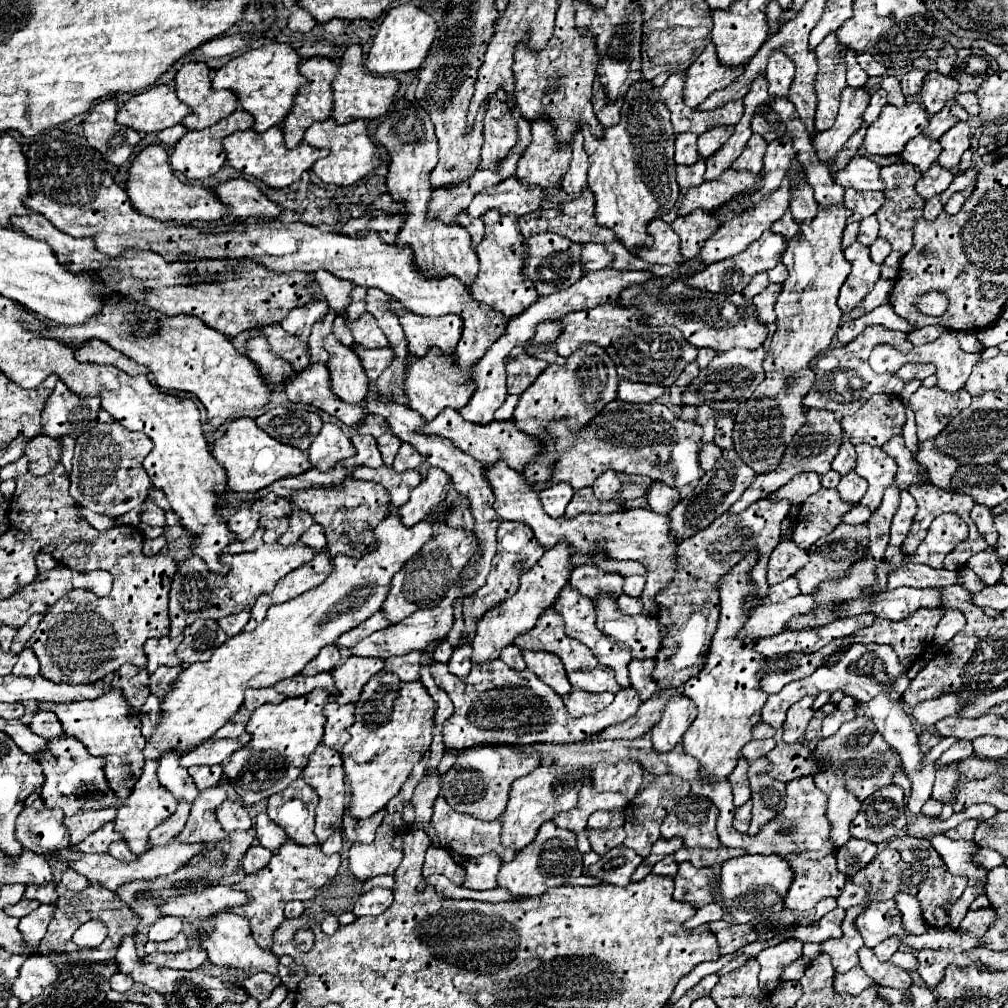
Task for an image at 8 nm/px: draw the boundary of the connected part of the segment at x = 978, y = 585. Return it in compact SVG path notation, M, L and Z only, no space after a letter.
M966 566L966 568L962 568L962 570L958 570L958 572L962 572L960 574L960 586L964 586L968 592L972 592L972 594L976 594L976 592L980 592L982 588L984 588L984 584L980 582L980 578Z

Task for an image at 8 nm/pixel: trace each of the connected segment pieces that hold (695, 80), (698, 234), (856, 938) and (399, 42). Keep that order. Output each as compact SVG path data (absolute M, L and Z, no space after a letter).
M710 42L686 72L684 102L692 108L700 106L712 92L726 88L740 74L740 70L744 70L744 66L720 66L716 46Z
M694 210L688 216L680 216L672 222L672 228L682 240L682 256L692 260L700 254L704 242L718 230L722 222L704 210Z
M860 904L848 908L842 922L842 938L822 942L824 952L832 956L834 970L840 974L852 970L858 964L858 950L864 946L862 936L854 926L854 920L858 918L858 914L860 914Z
M400 4L394 6L382 20L380 30L372 42L366 68L374 74L388 74L388 72L410 72L416 70L424 58L428 56L428 50L432 46L432 40L436 36L438 28L430 14L422 12L414 4Z

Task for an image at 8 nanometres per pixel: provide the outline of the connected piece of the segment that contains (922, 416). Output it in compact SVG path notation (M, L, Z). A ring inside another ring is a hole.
M920 386L910 400L914 400L914 414L918 424L918 440L936 438L948 422L960 414L960 410L970 406L970 394L962 388L956 394L944 392L938 386L924 388ZM956 402L956 406L954 406Z

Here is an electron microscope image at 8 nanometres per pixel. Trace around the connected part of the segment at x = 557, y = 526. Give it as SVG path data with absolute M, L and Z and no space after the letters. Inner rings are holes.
M496 462L496 466L484 468L484 478L488 480L492 492L494 492L494 510L502 520L516 520L524 522L532 528L536 540L544 548L552 548L560 542L566 542L580 554L592 554L592 550L608 550L608 556L616 560L632 559L642 562L648 568L648 582L642 592L644 602L644 614L654 616L656 614L656 600L654 596L664 590L676 570L676 548L678 542L670 534L670 518L664 514L656 514L652 510L636 508L636 510L624 510L616 514L580 514L576 518L552 518L544 512L538 494L532 492L524 484L522 474L516 474L516 470L508 468L506 462Z

